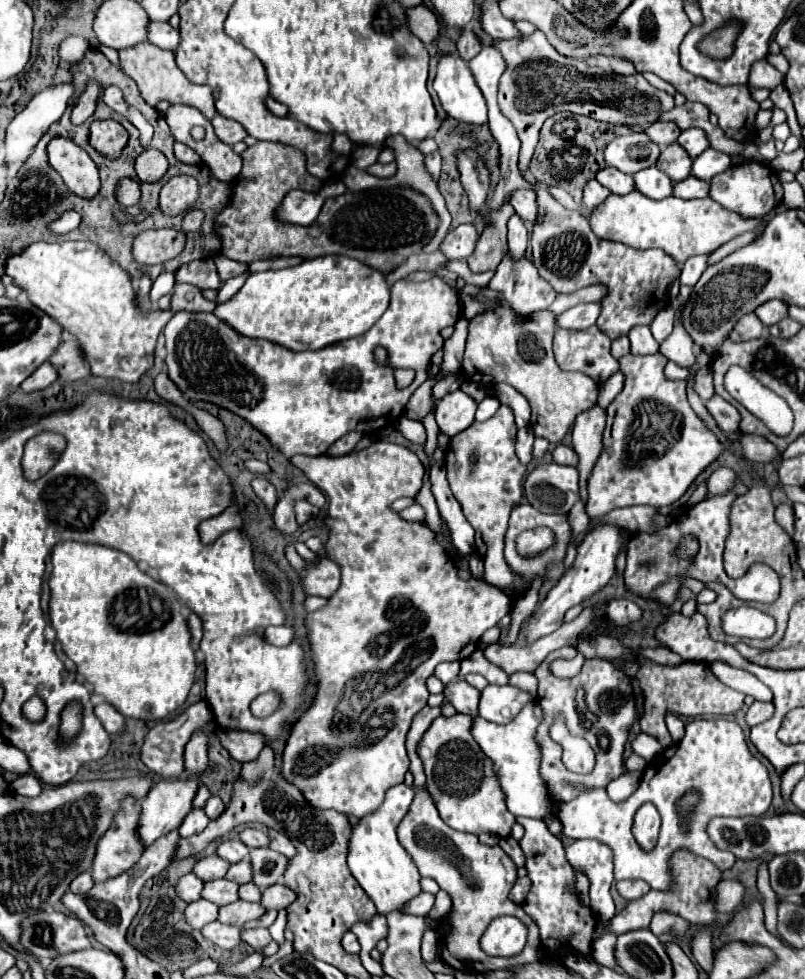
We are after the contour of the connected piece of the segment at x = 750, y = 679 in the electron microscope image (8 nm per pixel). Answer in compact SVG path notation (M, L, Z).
M721 661L711 663L711 671L715 673L715 677L719 681L723 681L727 687L731 687L735 691L741 691L741 693L745 693L753 699L759 699L759 701L767 701L767 703L773 701L771 689L765 683L761 683L753 673L747 673L743 669L735 669L735 667L725 665Z

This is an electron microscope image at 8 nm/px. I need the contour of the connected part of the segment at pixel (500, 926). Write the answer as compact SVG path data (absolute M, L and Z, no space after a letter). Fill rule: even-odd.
M497 917L481 937L483 951L489 953L520 952L527 941L527 927L517 917Z

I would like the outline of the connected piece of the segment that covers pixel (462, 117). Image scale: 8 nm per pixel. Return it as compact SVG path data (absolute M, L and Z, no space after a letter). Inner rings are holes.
M451 53L441 55L437 65L437 77L433 81L443 109L459 121L471 125L487 123L487 105L477 87L469 65Z

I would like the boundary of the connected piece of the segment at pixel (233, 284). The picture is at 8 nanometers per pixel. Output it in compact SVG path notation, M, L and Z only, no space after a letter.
M239 275L239 277L233 277L233 279L229 279L229 281L225 281L223 283L223 287L219 289L219 295L217 295L217 303L225 303L225 301L229 301L241 287L243 287L243 283L245 283L245 279L247 279L249 275Z

